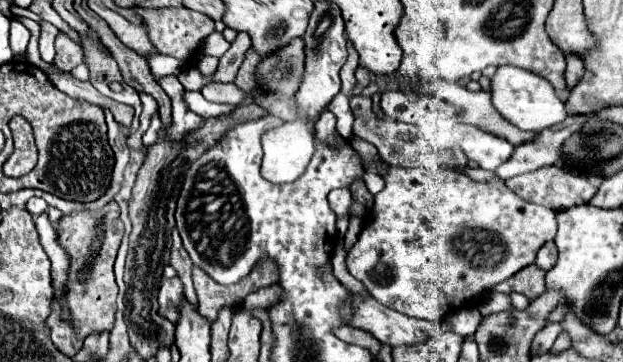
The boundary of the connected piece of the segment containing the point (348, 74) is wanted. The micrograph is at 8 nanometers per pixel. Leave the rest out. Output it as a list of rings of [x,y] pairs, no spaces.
[[[347,40],[347,52],[349,52],[349,58],[347,58],[345,66],[341,68],[341,82],[343,82],[341,92],[343,92],[343,94],[351,94],[351,92],[353,92],[355,84],[357,84],[357,80],[355,80],[355,68],[357,68],[357,64],[359,64],[357,50],[351,48],[351,42],[349,42],[349,40]]]

